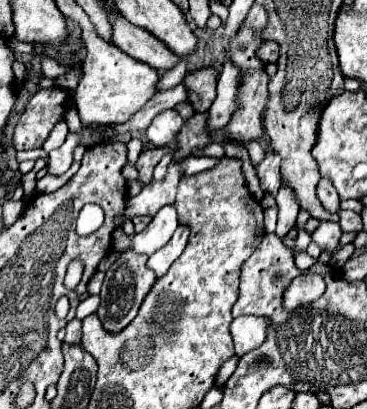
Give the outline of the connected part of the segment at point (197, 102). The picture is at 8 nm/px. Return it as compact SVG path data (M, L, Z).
M213 66L193 70L185 76L185 88L187 88L187 100L195 108L195 112L205 112L213 104L213 98L217 94L217 70Z

